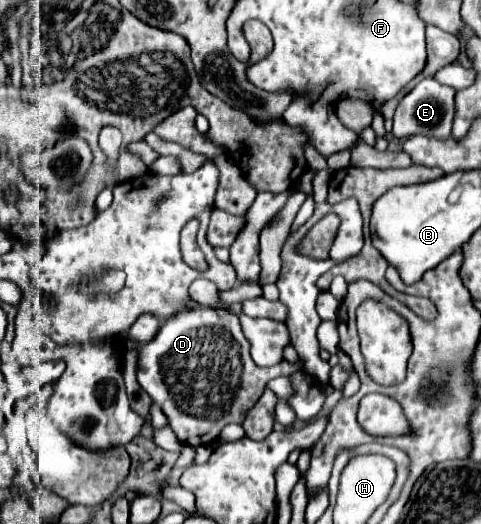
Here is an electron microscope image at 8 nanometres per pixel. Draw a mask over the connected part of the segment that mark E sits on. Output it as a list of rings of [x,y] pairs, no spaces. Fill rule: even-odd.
[[[425,78],[421,80],[409,94],[405,94],[397,110],[393,114],[393,132],[397,138],[409,136],[409,134],[427,134],[435,138],[447,138],[451,134],[451,124],[453,124],[453,96],[451,88],[443,88],[443,84]]]

